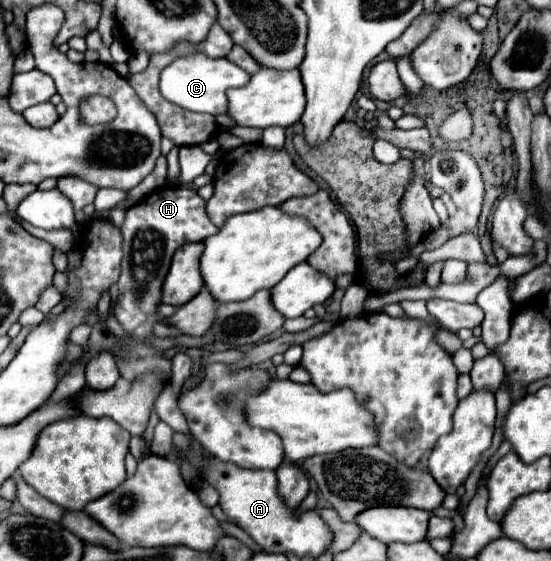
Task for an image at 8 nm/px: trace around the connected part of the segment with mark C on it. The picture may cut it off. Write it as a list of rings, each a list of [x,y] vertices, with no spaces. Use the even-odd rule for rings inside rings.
[[[197,51],[193,55],[177,57],[171,65],[161,71],[161,95],[171,103],[197,113],[221,115],[227,111],[227,97],[225,91],[231,87],[243,87],[249,83],[249,75],[231,63],[229,59],[211,59],[205,53]],[[213,111],[213,113],[211,113]]]

